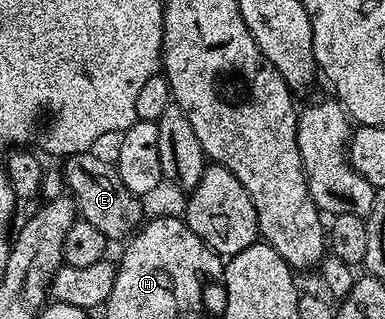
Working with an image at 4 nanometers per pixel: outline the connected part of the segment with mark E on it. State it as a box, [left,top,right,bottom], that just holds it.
[61,151,144,242]

